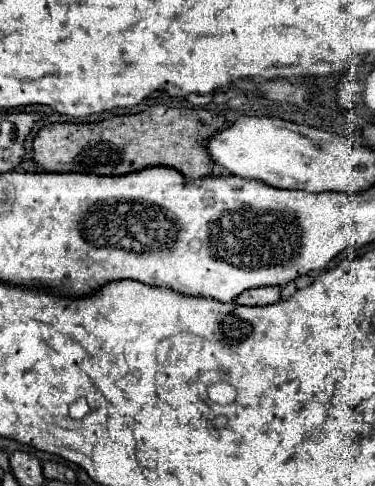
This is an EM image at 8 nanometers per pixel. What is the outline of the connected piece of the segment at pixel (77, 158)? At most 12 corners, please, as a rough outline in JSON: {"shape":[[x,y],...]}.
{"shape":[[152,105],[50,123],[38,171],[126,175],[152,165],[210,175],[202,143],[226,119]]}

